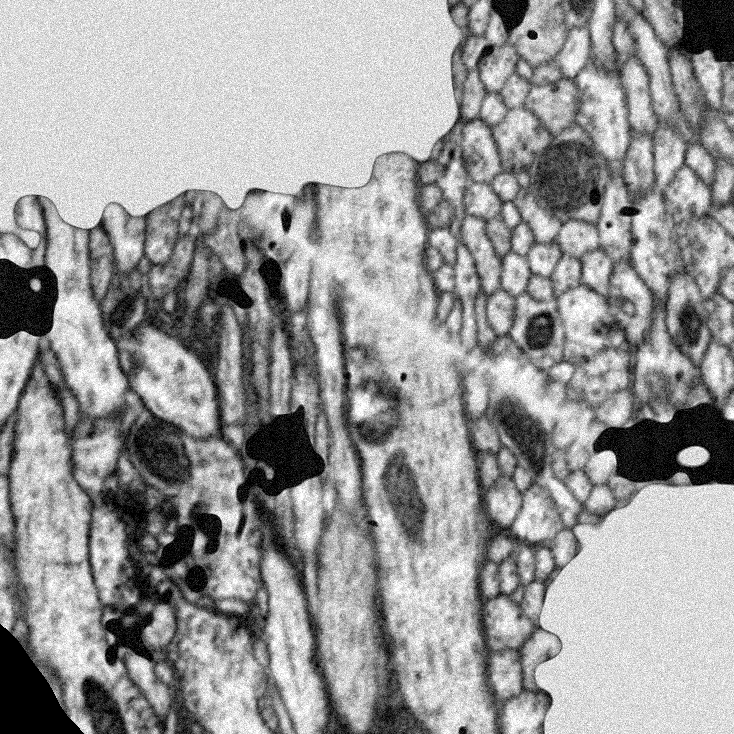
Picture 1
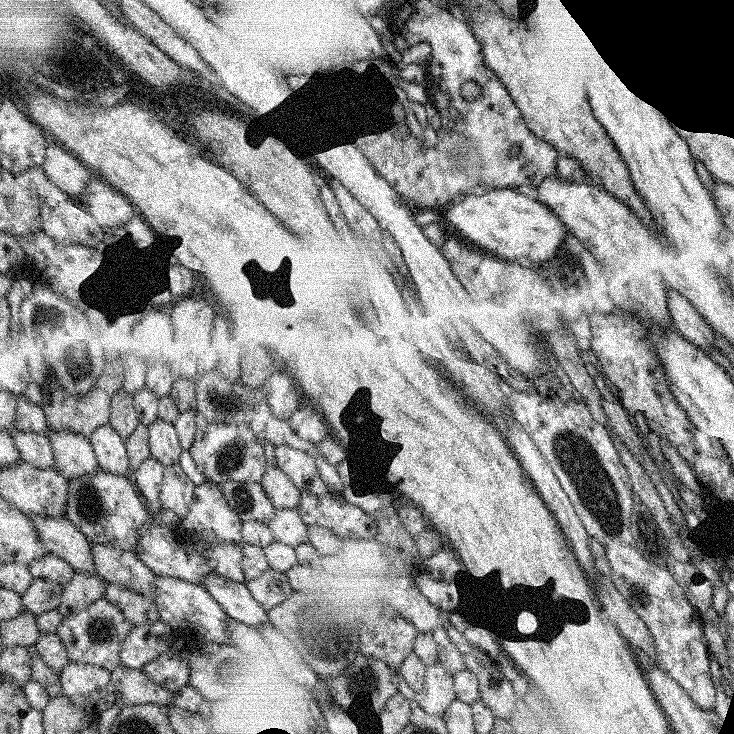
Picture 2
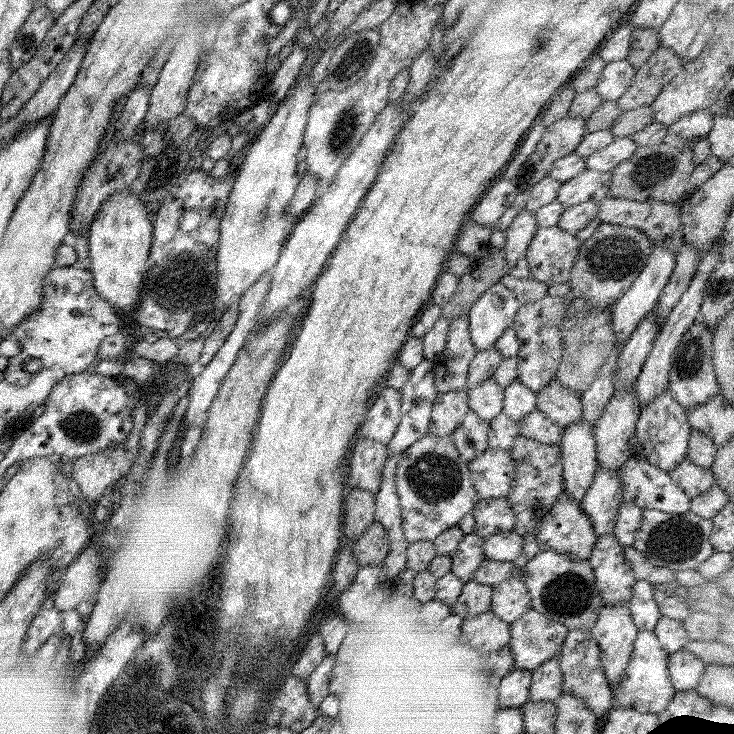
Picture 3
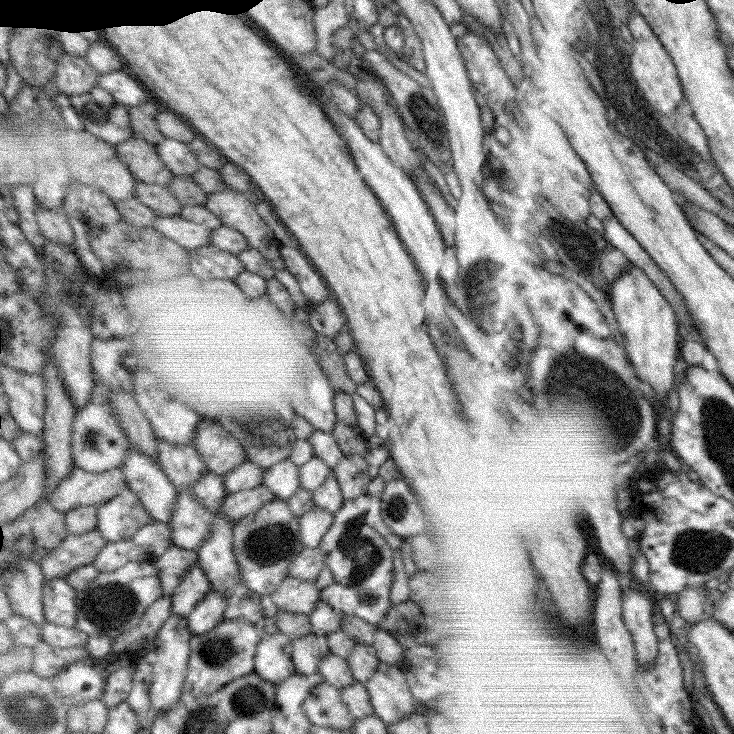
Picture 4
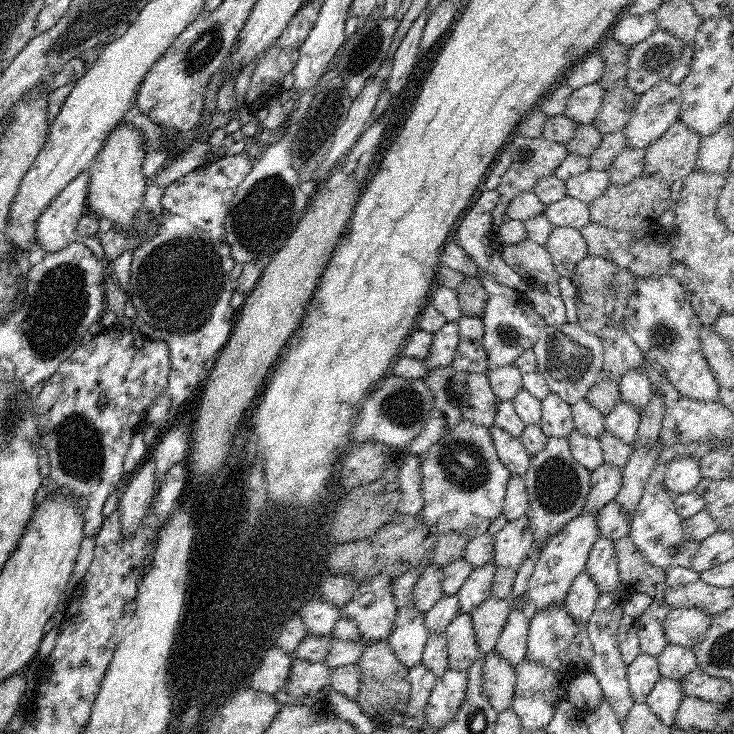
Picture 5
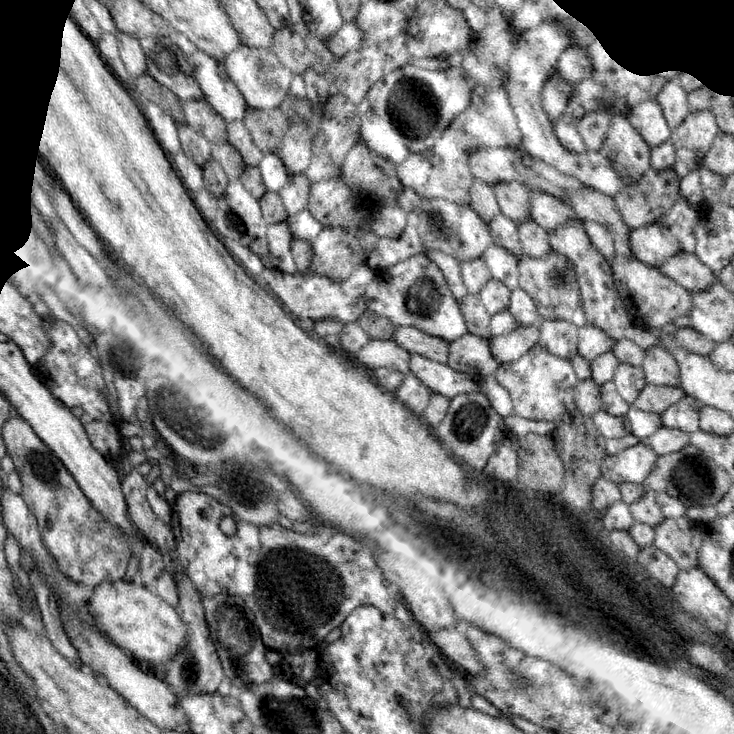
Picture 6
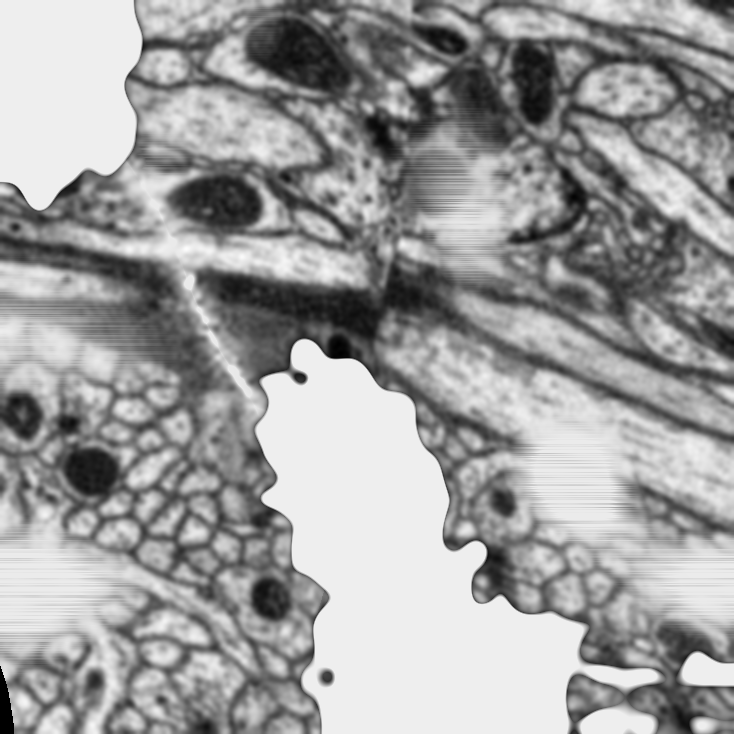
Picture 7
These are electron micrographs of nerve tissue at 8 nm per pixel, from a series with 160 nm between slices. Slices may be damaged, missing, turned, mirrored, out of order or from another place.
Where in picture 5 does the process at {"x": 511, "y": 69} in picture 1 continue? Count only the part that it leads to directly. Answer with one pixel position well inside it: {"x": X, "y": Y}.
{"x": 572, "y": 213}

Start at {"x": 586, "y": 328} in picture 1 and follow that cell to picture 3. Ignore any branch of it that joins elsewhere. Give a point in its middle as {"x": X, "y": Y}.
{"x": 494, "y": 474}

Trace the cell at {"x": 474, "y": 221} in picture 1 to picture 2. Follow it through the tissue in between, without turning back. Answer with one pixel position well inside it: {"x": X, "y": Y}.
{"x": 332, "y": 514}

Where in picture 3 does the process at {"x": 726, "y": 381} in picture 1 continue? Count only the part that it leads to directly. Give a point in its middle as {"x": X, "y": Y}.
{"x": 615, "y": 632}

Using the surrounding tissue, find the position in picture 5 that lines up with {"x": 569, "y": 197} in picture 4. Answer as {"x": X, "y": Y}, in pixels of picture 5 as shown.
{"x": 181, "y": 107}

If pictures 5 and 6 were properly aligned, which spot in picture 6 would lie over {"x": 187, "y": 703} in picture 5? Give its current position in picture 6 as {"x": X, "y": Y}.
{"x": 685, "y": 645}

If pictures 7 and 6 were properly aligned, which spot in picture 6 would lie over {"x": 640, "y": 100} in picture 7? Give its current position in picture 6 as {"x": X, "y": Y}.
{"x": 108, "y": 602}

